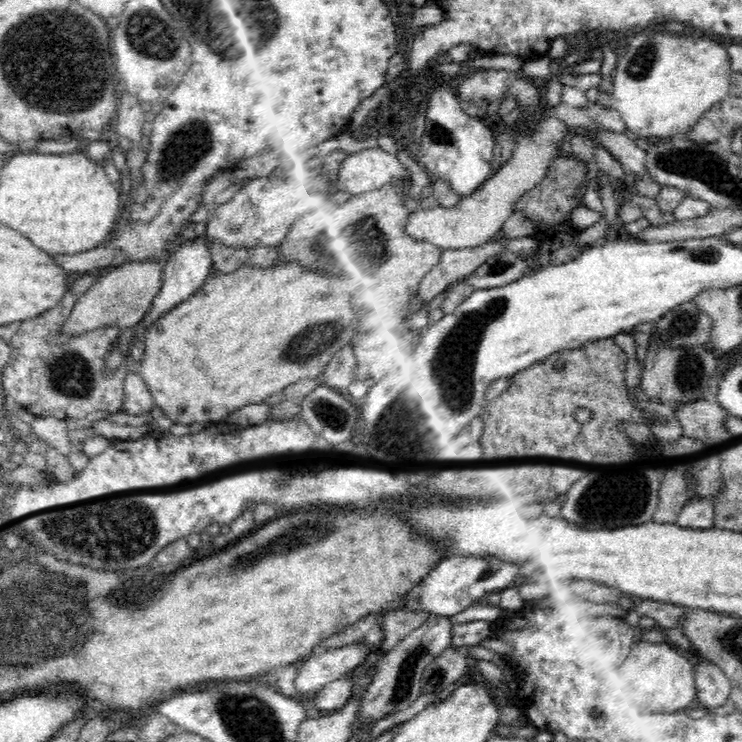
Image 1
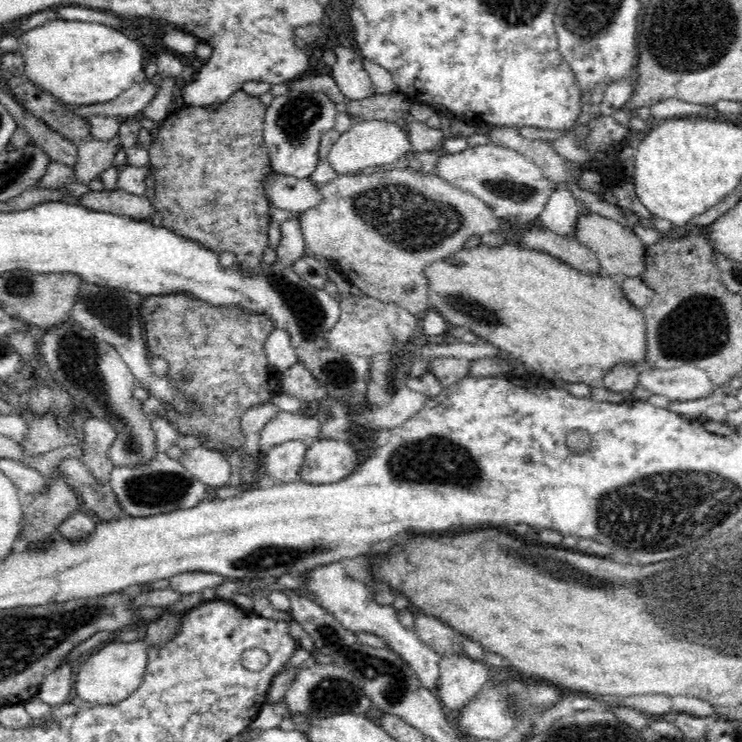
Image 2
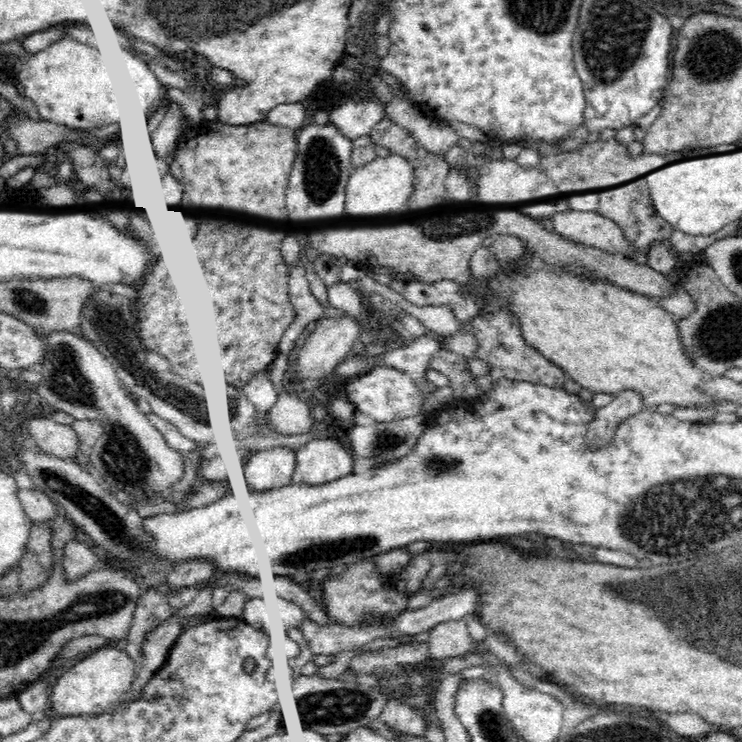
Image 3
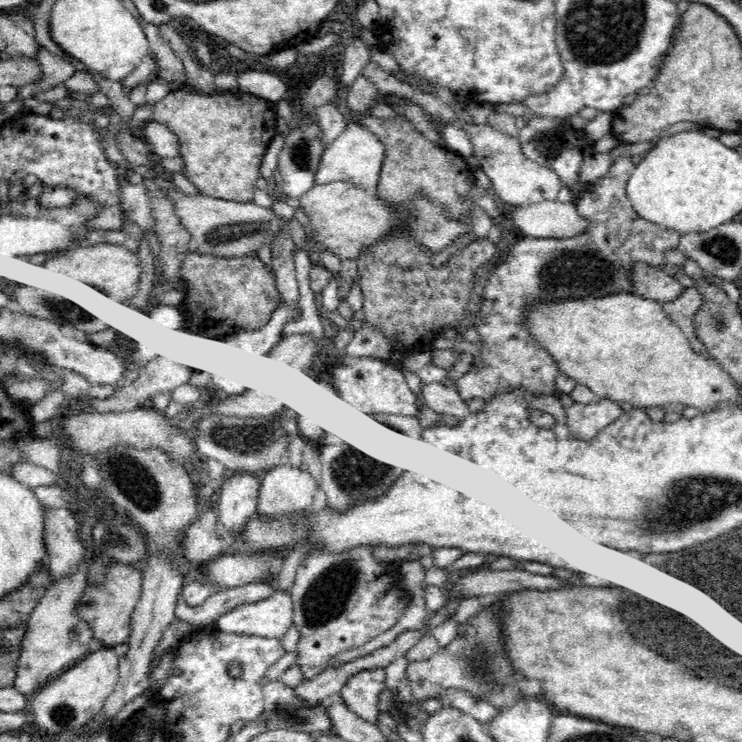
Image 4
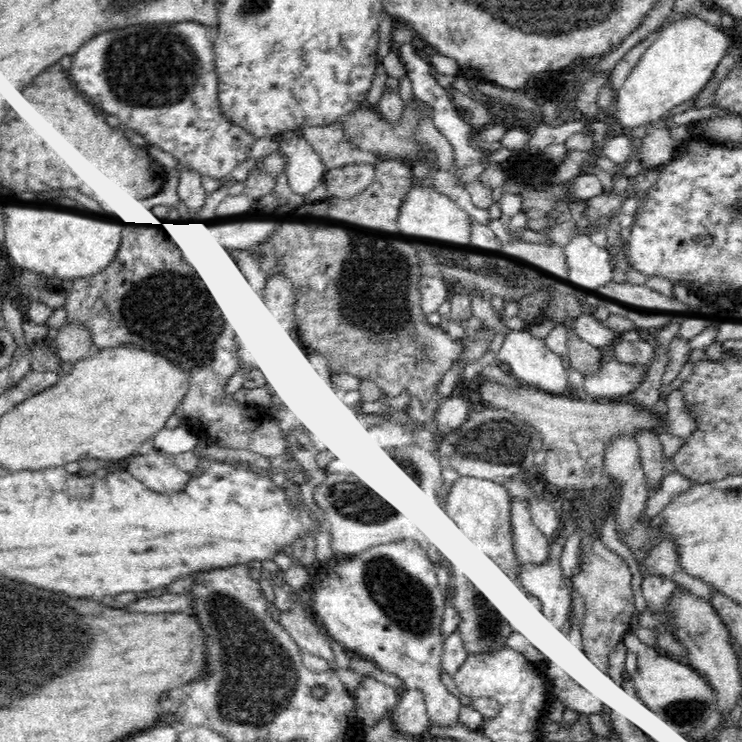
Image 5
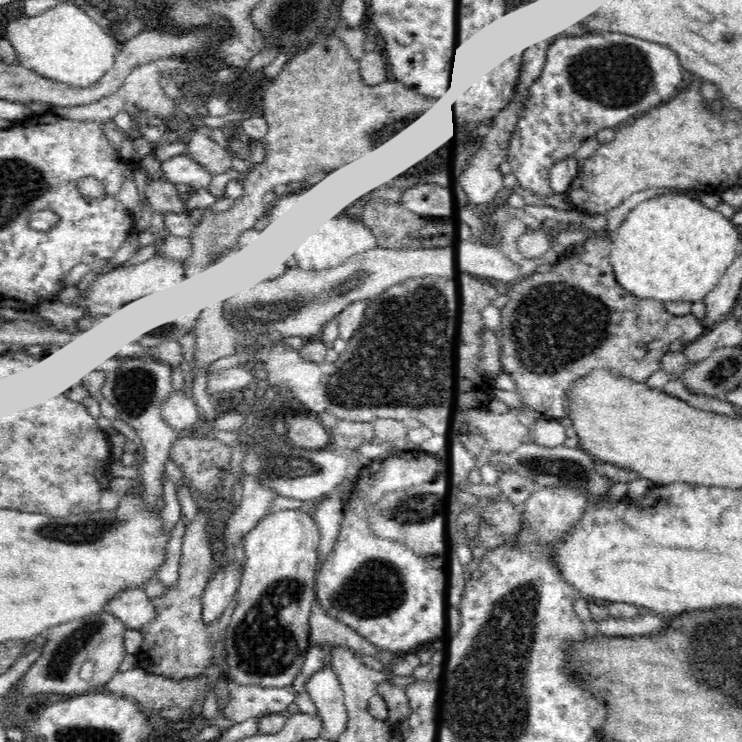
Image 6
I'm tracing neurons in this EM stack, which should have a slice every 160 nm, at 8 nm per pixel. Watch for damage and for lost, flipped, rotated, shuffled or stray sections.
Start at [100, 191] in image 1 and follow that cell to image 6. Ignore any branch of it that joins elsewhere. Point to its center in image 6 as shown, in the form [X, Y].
[674, 250]

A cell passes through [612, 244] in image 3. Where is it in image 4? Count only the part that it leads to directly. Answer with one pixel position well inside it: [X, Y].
[560, 220]

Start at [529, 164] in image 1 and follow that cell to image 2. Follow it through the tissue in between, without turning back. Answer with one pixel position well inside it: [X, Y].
[294, 195]

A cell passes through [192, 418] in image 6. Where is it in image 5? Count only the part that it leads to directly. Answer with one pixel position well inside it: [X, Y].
[614, 379]

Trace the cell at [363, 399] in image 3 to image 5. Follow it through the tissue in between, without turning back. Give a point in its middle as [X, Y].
[389, 436]

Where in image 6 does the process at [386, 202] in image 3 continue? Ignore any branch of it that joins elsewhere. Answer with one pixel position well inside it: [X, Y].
[323, 245]

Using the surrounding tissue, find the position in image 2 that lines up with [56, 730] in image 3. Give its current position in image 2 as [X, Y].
[73, 725]

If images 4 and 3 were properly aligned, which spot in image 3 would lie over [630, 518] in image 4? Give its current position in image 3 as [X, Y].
[651, 527]

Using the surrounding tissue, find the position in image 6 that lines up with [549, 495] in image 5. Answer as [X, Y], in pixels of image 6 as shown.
[216, 517]

